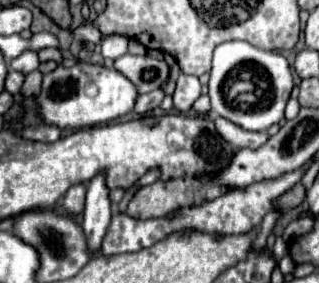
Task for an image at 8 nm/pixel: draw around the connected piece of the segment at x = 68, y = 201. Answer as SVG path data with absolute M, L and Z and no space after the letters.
M73 185L67 191L67 195L63 199L63 207L69 215L73 215L73 217L81 215L81 211L85 209L85 193L87 193L85 185Z

